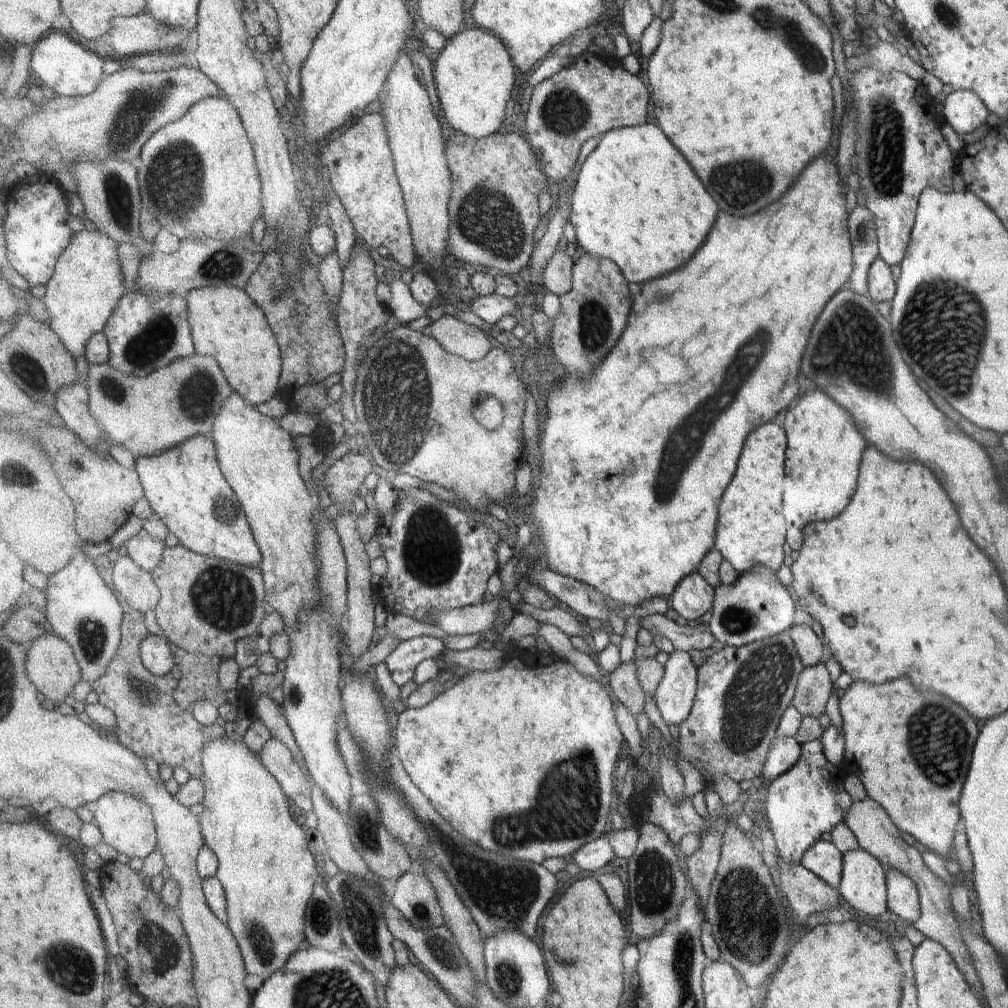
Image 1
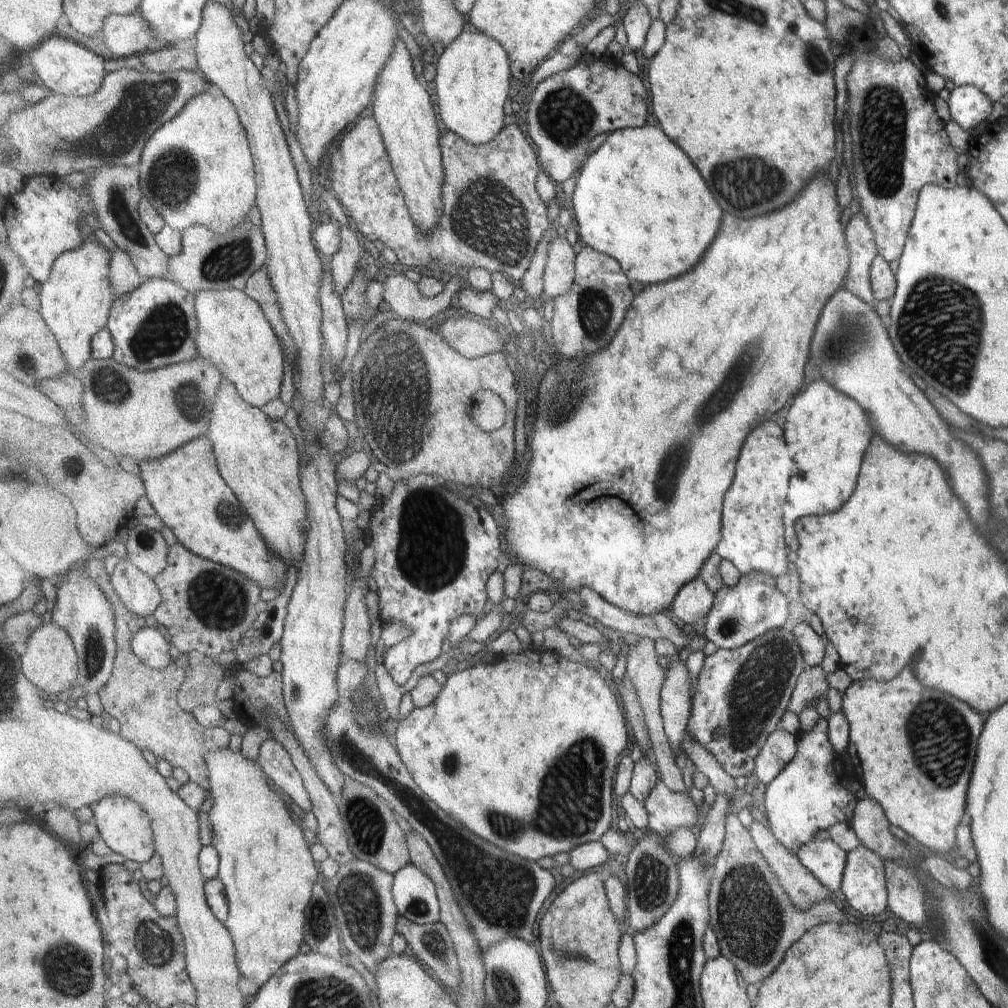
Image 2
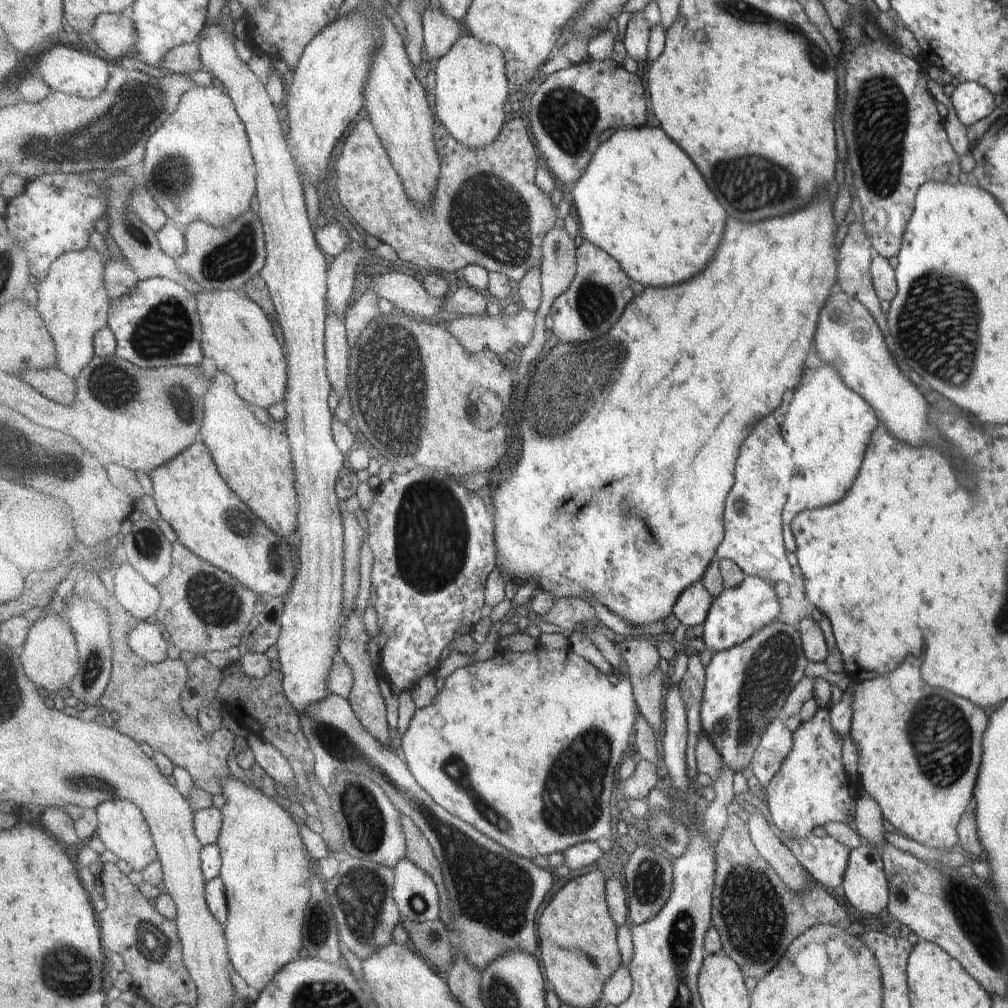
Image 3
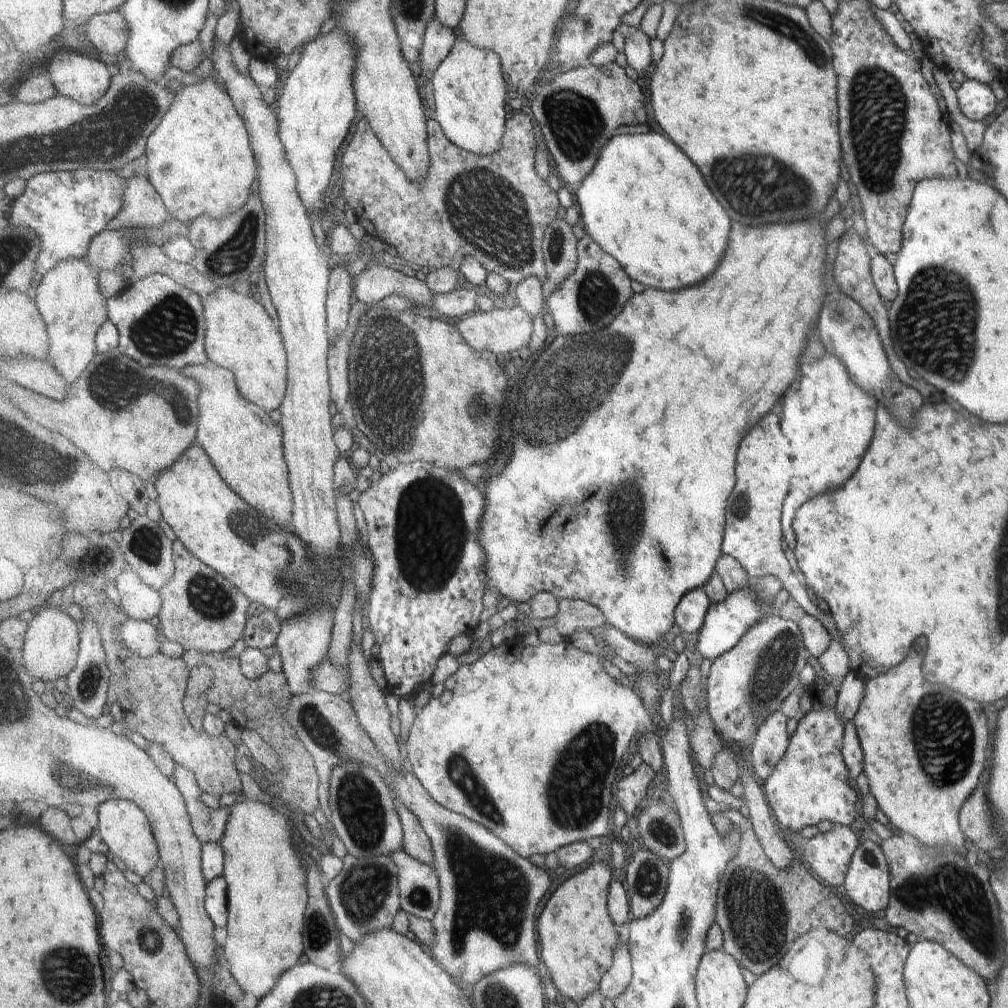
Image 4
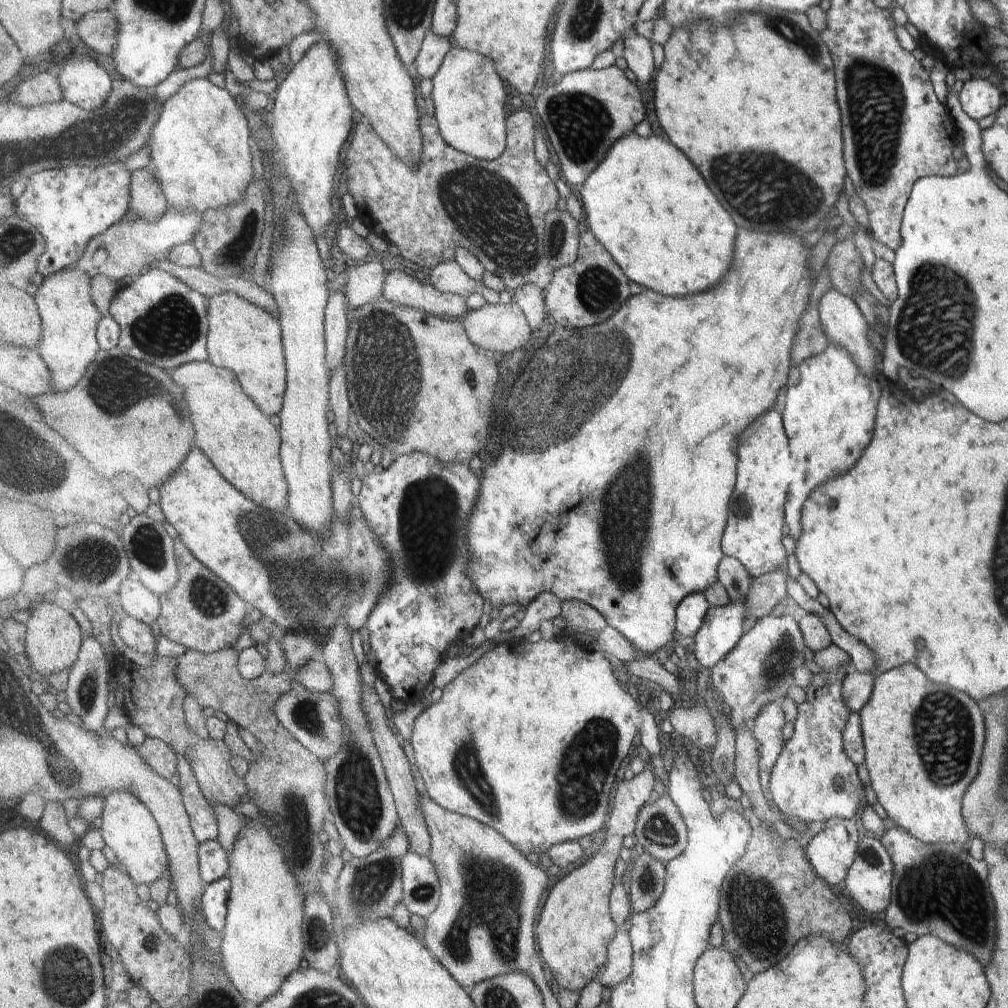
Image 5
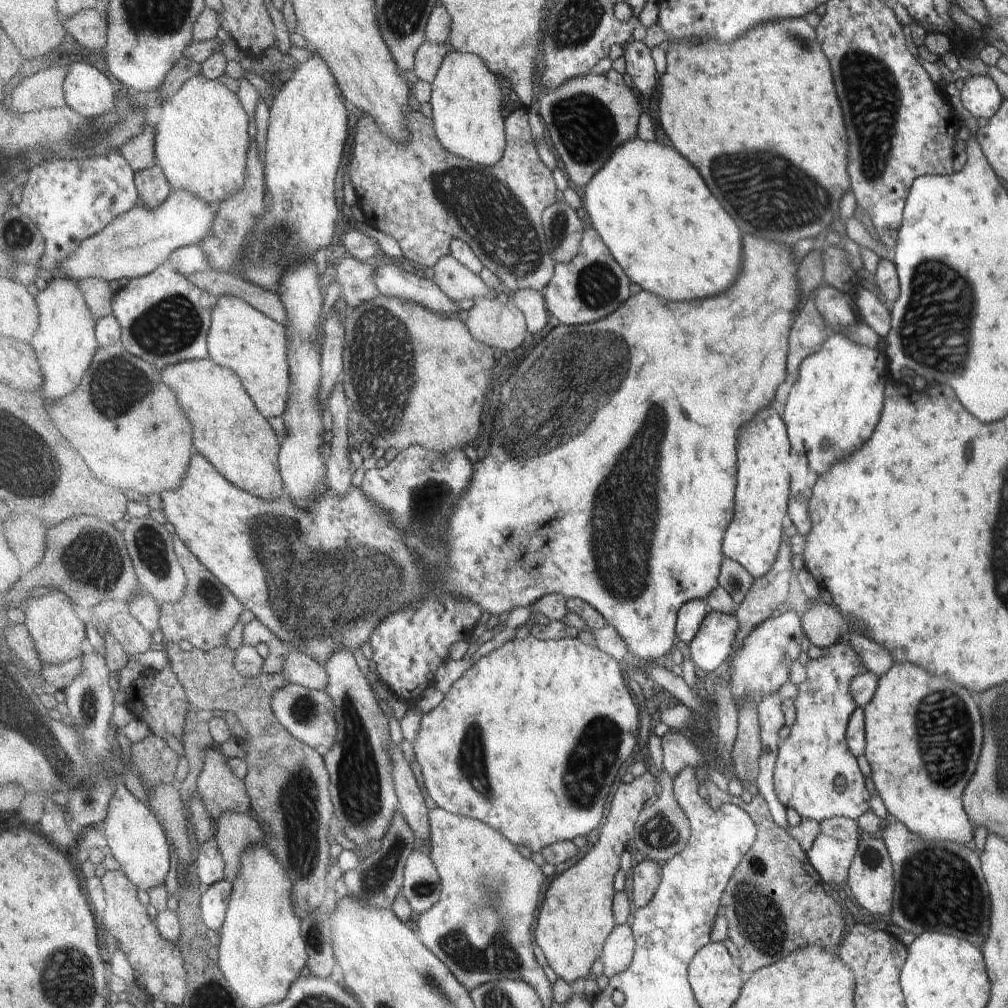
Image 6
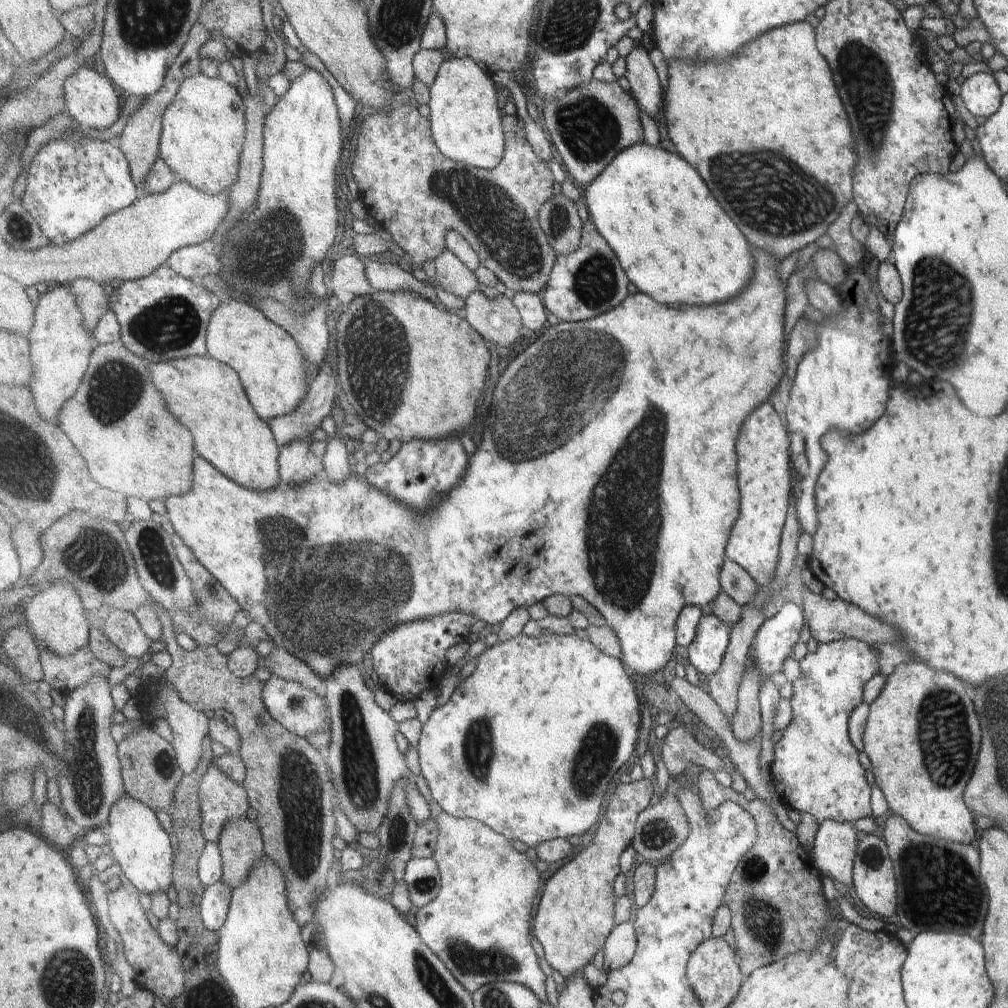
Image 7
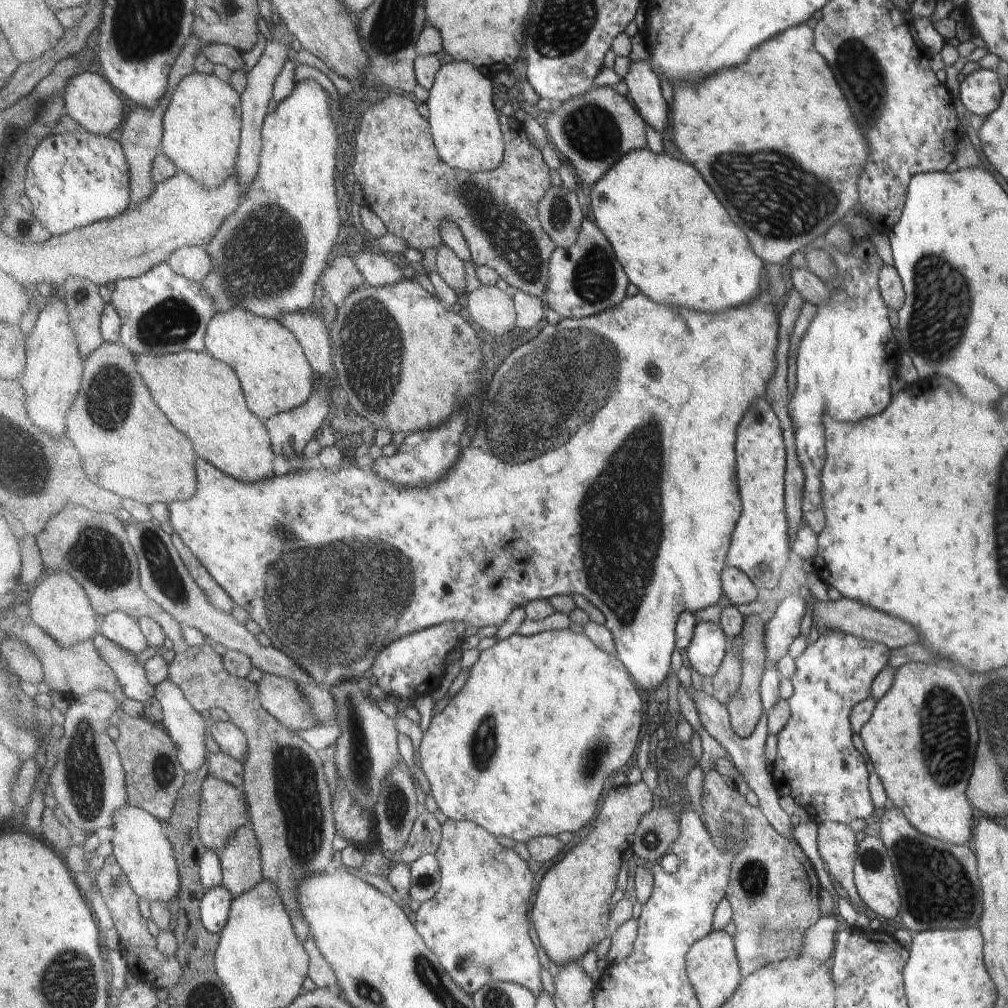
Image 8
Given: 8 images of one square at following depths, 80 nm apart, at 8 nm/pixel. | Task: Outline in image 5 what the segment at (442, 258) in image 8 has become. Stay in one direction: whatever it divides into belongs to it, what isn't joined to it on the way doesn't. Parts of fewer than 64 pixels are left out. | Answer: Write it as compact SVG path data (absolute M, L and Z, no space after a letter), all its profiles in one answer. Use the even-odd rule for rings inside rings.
M445 261L438 264L432 269L427 277L427 280L445 294L456 294L464 297L471 296L471 294L480 294L488 303L499 304L501 298L499 293L491 290L481 280L475 280L467 271L461 268L461 265L456 261Z

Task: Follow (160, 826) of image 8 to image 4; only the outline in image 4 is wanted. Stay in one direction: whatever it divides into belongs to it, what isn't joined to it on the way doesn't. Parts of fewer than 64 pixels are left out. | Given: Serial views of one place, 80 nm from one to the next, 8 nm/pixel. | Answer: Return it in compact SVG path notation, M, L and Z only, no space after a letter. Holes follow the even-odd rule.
M115 799L101 803L97 809L98 828L102 839L107 843L110 851L124 861L129 870L144 879L155 867L161 866L158 840L154 835L153 826L146 812L138 804L127 799Z

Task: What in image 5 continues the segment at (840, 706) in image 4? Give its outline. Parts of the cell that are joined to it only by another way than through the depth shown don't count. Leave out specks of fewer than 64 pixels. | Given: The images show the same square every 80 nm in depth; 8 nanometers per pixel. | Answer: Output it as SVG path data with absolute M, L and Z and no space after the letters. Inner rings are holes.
M866 671L847 672L842 678L840 697L851 712L857 712L867 702L873 684L873 675Z

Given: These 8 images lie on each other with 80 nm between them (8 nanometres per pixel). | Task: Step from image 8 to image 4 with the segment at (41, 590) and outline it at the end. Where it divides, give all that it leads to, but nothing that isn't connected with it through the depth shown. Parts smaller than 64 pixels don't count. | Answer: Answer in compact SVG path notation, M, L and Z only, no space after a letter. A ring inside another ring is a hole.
M45 606L43 610L40 609L35 614L37 618L28 623L29 628L24 642L25 650L21 650L20 656L23 656L31 676L39 678L46 683L47 687L51 687L55 680L68 677L77 668L81 632L77 622L57 608L47 610Z

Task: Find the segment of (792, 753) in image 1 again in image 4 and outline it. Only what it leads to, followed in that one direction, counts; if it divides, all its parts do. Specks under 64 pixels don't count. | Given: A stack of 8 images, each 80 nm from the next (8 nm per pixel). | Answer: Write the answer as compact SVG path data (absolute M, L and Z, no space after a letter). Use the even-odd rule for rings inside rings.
M780 710L773 711L760 724L754 746L750 750L754 776L760 782L771 774L774 764L783 756L788 740L785 716Z

